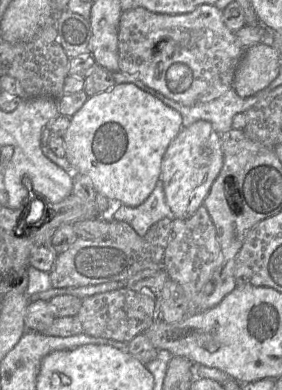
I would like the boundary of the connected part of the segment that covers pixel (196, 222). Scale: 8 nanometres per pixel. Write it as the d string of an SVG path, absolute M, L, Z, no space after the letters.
M201 205L194 214L184 219L173 219L172 233L165 249L163 264L170 279L178 283L189 302L189 314L196 312L196 297L221 261L221 247L216 228L206 209Z

